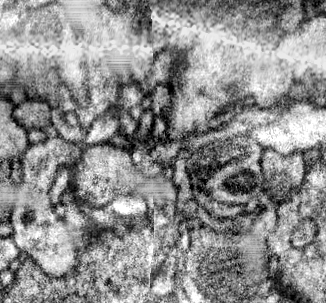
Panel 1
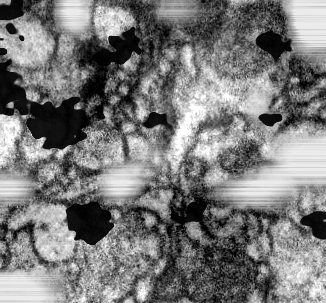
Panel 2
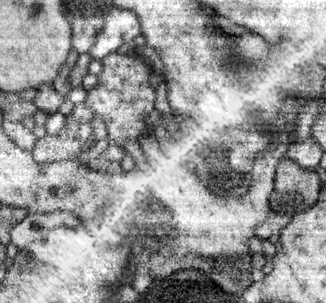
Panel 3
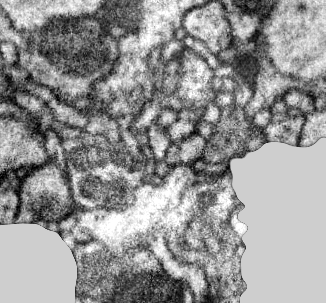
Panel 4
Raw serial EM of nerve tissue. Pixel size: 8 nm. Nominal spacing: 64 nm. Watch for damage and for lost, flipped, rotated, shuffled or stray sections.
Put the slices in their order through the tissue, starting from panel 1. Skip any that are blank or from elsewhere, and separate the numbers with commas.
1, 2, 4, 3

